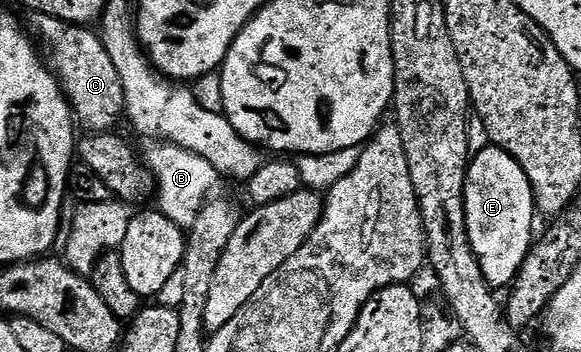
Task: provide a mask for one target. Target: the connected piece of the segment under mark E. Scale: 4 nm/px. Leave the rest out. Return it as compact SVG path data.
M489 144L469 161L464 205L467 234L483 276L494 290L509 287L534 243L534 214L538 209L529 176L508 151Z

